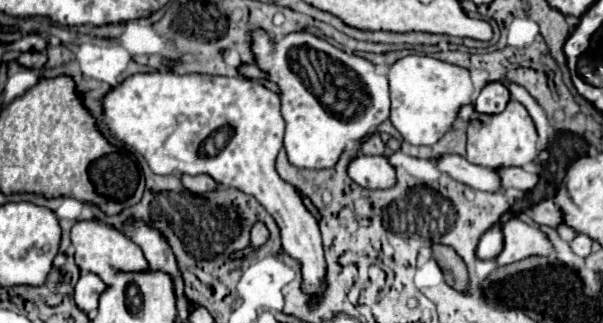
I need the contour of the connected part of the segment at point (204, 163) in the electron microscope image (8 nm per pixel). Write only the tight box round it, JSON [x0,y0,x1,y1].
[104,70,326,294]

